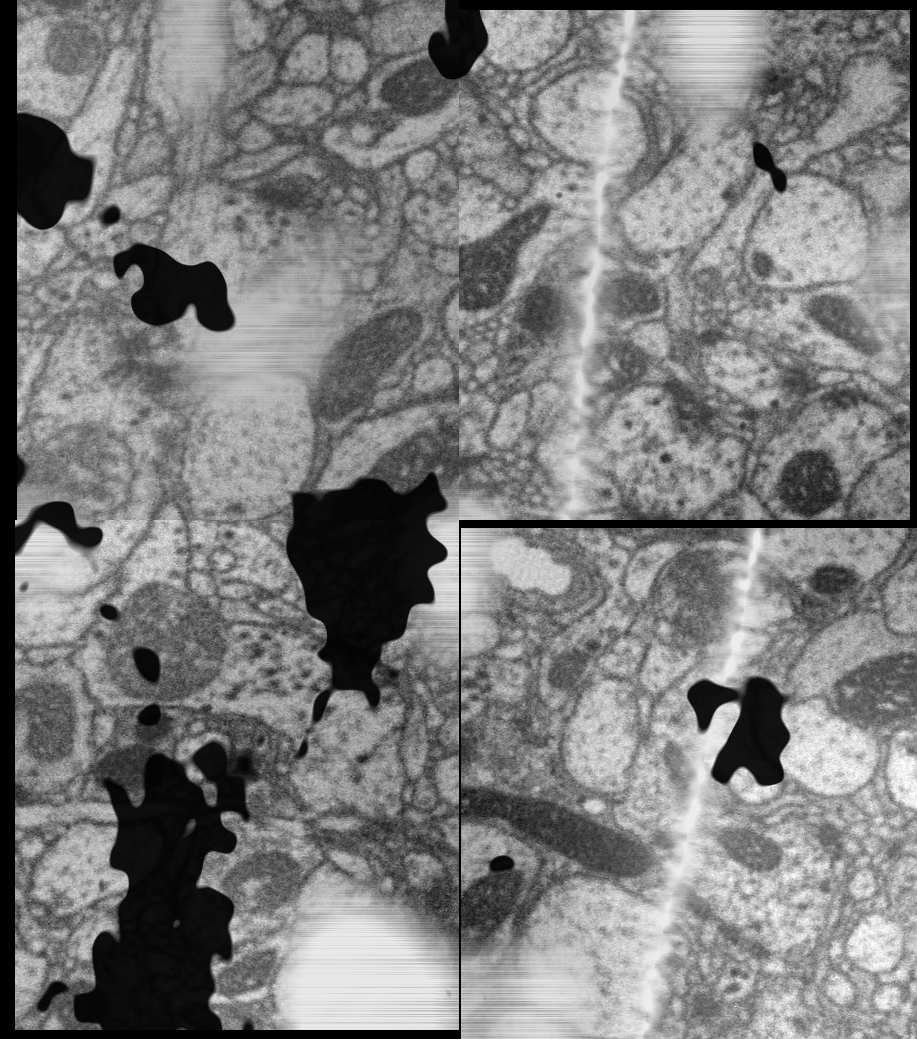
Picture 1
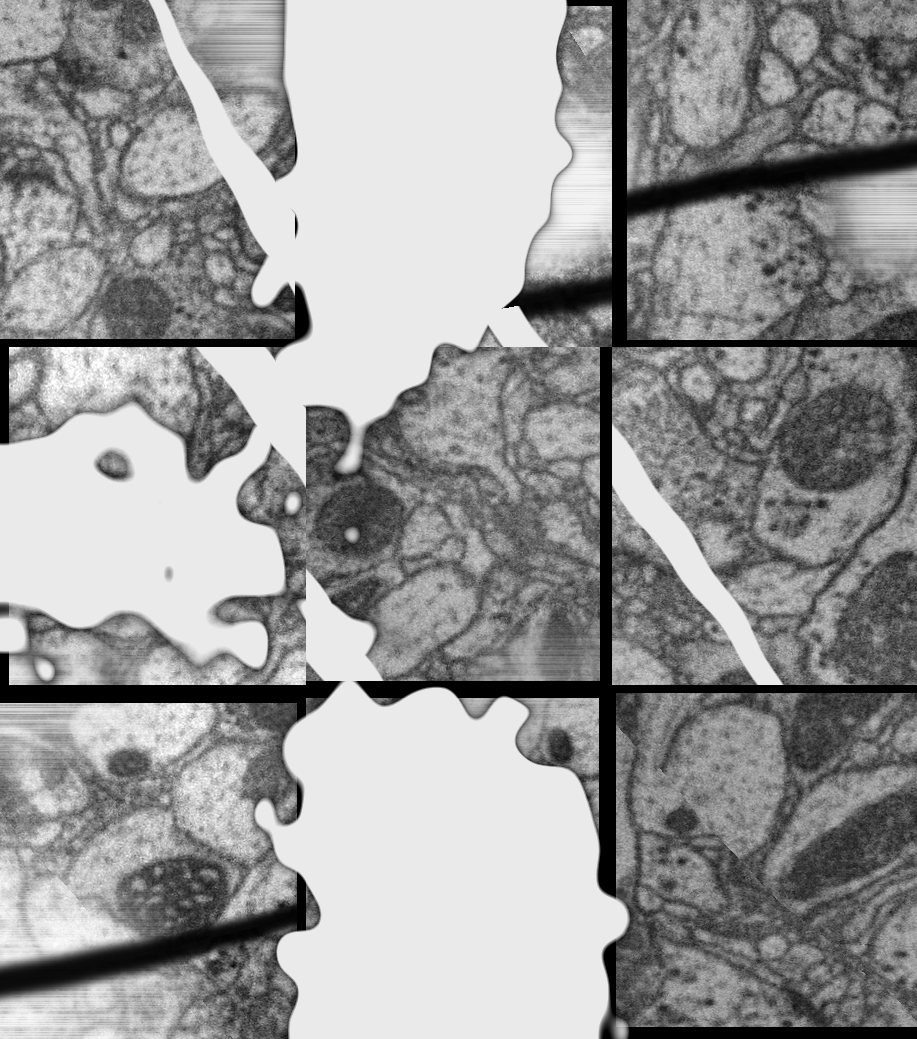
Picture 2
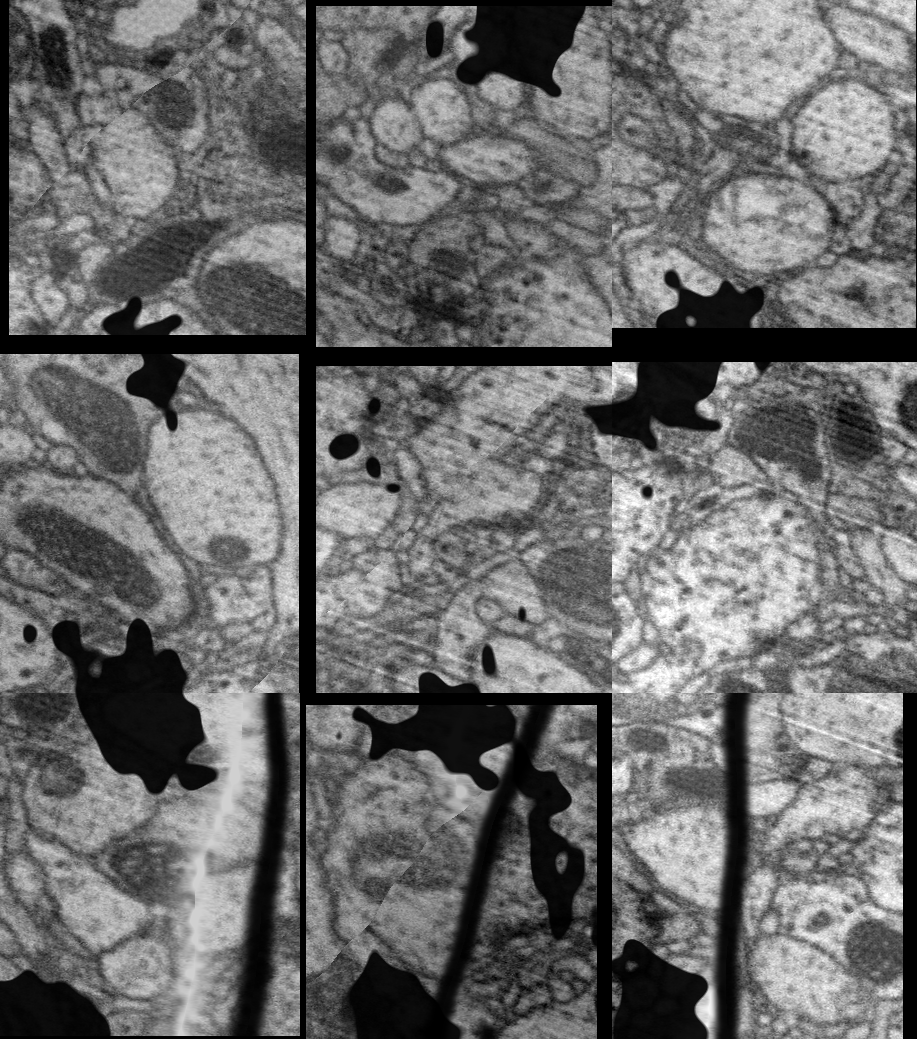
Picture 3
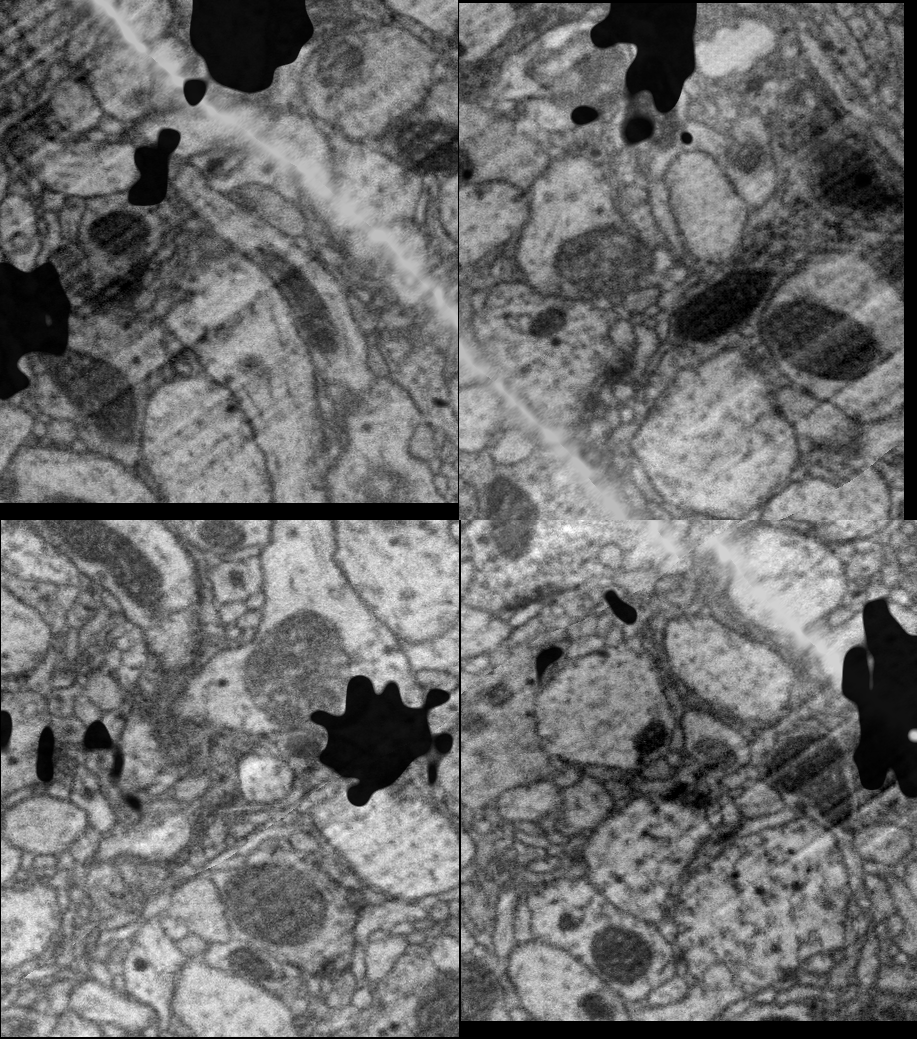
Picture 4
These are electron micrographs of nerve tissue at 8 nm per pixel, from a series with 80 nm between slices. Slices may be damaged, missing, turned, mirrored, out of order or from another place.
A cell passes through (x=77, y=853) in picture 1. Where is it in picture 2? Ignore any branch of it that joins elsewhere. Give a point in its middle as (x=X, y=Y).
(x=180, y=151)

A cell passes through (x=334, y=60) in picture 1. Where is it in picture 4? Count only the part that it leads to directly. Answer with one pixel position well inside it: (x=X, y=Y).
(x=73, y=105)

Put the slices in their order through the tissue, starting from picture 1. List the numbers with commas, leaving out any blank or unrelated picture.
1, 2, 3, 4

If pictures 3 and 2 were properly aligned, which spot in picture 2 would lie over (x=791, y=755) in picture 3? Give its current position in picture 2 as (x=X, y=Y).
(x=65, y=59)

